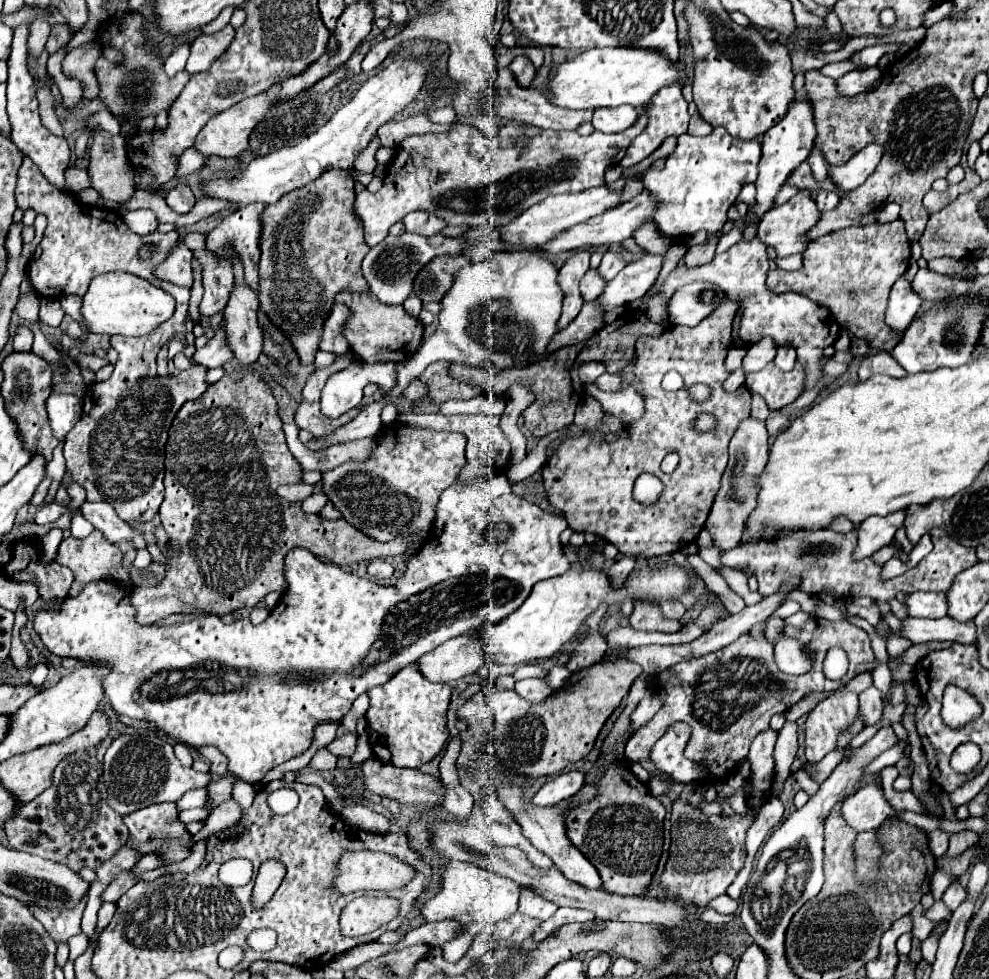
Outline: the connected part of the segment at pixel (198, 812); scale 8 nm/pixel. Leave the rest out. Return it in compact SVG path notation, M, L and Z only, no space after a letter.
M195 808L184 810L184 812L178 812L178 820L184 822L184 824L188 824L188 822L192 822L192 820L206 819L208 816L209 812L204 808Z

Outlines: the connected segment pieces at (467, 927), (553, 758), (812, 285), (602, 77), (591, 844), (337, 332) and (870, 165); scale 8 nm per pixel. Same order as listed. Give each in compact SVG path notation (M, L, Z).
M444 862L442 889L434 898L430 898L444 904L428 902L422 906L421 914L430 922L456 920L460 924L460 934L452 942L444 944L444 960L458 962L468 952L474 936L486 924L496 924L516 912L518 898L520 898L520 888L516 886L516 882L508 882L508 878L498 878L488 870L470 866L468 862Z
M618 658L616 662L610 662L610 660L596 662L580 672L576 672L576 682L568 682L558 692L554 692L552 696L548 696L546 700L536 702L536 704L520 698L514 690L498 692L498 698L492 698L492 712L496 716L494 746L496 746L496 754L498 754L500 762L508 770L516 770L520 774L538 778L538 776L546 776L546 774L556 774L556 772L584 760L588 756L588 752L592 750L602 726L610 718L610 714L622 704L622 698L628 694L630 686L634 684L634 680L640 674L642 674L642 670L636 662Z
M894 220L890 224L868 224L838 230L824 238L812 240L804 252L804 266L796 272L772 270L768 272L768 288L780 292L804 294L820 306L830 308L840 324L848 326L848 332L866 338L870 350L892 350L898 338L888 330L884 312L892 284L906 272L910 260L910 242L906 238L904 222Z
M592 48L558 66L548 84L552 96L550 104L570 110L616 108L620 104L640 108L656 94L656 90L668 86L668 82L680 80L680 76L684 76L680 62L672 64L658 52L636 48Z
M620 760L604 774L600 794L588 806L582 804L568 814L568 838L596 866L606 892L644 896L662 856L664 806L650 794L644 782L640 782L630 770L624 770L624 762Z
M336 304L324 326L322 326L322 340L320 340L320 350L326 350L326 352L334 352L334 354L344 354L344 352L350 352L348 350L348 342L344 342L344 336L342 336L342 322L344 318L348 318L348 308L346 306L340 306Z
M870 144L864 150L860 150L852 160L848 160L844 166L830 166L828 176L834 178L834 182L840 186L840 190L854 190L856 186L864 184L864 180L876 170L878 162L882 160L884 148L878 144Z

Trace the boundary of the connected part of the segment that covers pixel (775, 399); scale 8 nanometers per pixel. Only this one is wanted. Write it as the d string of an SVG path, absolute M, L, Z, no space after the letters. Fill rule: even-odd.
M768 364L766 368L746 376L746 388L762 394L770 410L778 410L796 402L796 398L804 392L804 380L806 372L798 364L790 372L782 372L776 364Z

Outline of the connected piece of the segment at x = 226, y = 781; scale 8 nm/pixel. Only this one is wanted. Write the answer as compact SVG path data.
M226 774L224 778L218 778L214 780L210 786L208 786L208 794L210 798L214 800L214 806L222 804L224 800L232 798L232 784L236 782L236 778L232 774Z

